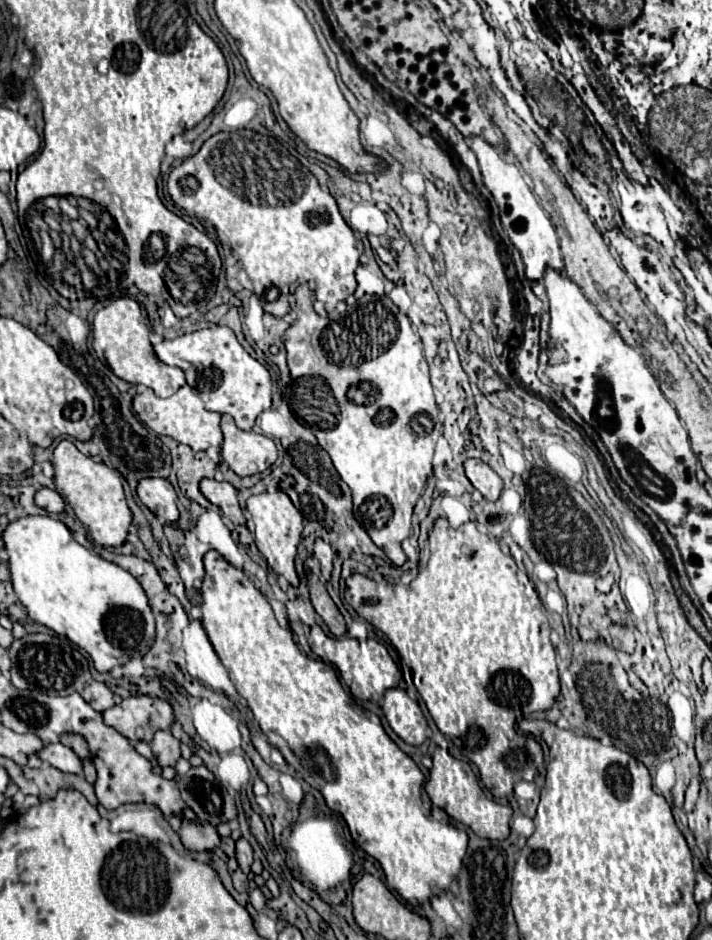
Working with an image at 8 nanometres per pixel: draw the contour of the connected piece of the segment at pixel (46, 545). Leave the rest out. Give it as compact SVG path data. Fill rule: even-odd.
M40 515L22 517L6 527L4 545L10 555L8 563L14 591L22 605L28 609L28 615L36 623L46 625L48 629L68 637L72 643L82 647L92 657L94 669L98 673L108 673L114 667L122 667L130 659L142 659L148 653L150 645L154 645L154 613L140 583L122 567L108 563L100 555L94 555L86 547L78 545L64 523Z

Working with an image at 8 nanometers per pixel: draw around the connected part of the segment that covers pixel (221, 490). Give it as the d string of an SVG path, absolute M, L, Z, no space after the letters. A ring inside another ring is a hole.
M202 479L200 483L200 491L204 493L204 497L218 505L220 511L234 523L234 525L244 525L244 513L238 505L238 497L236 497L236 489L232 483L228 481L214 481L214 479Z

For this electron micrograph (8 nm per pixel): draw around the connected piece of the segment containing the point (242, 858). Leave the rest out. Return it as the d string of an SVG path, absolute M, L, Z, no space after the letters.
M240 839L236 843L236 859L238 859L238 865L244 873L250 873L250 865L252 865L252 847L246 839Z

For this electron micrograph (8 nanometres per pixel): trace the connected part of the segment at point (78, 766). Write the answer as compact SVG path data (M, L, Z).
M50 743L42 751L38 751L38 757L52 767L64 771L64 773L74 773L74 775L84 775L82 771L82 761L80 757L66 745L62 743Z

